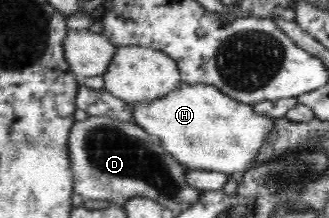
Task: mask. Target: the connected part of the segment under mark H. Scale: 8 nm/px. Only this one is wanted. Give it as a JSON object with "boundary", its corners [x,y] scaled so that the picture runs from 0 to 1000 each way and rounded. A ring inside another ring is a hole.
{"boundary":[[[544,376],[544,394],[526,399],[508,431],[483,436],[471,454],[435,454],[410,472],[392,472],[407,564],[477,633],[495,679],[508,688],[532,734],[559,752],[562,771],[590,766],[593,780],[663,780],[687,803],[708,789],[763,780],[778,761],[781,697],[805,670],[824,596],[830,546],[772,514],[763,482],[720,468],[684,422],[663,408],[650,381],[568,381]]]}

